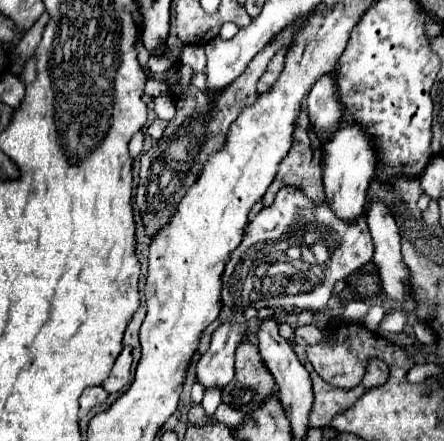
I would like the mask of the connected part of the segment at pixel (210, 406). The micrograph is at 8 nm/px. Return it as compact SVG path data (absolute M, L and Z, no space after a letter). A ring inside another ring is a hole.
M208 389L204 393L204 399L202 399L202 407L208 415L212 415L216 411L216 407L220 405L220 389Z

